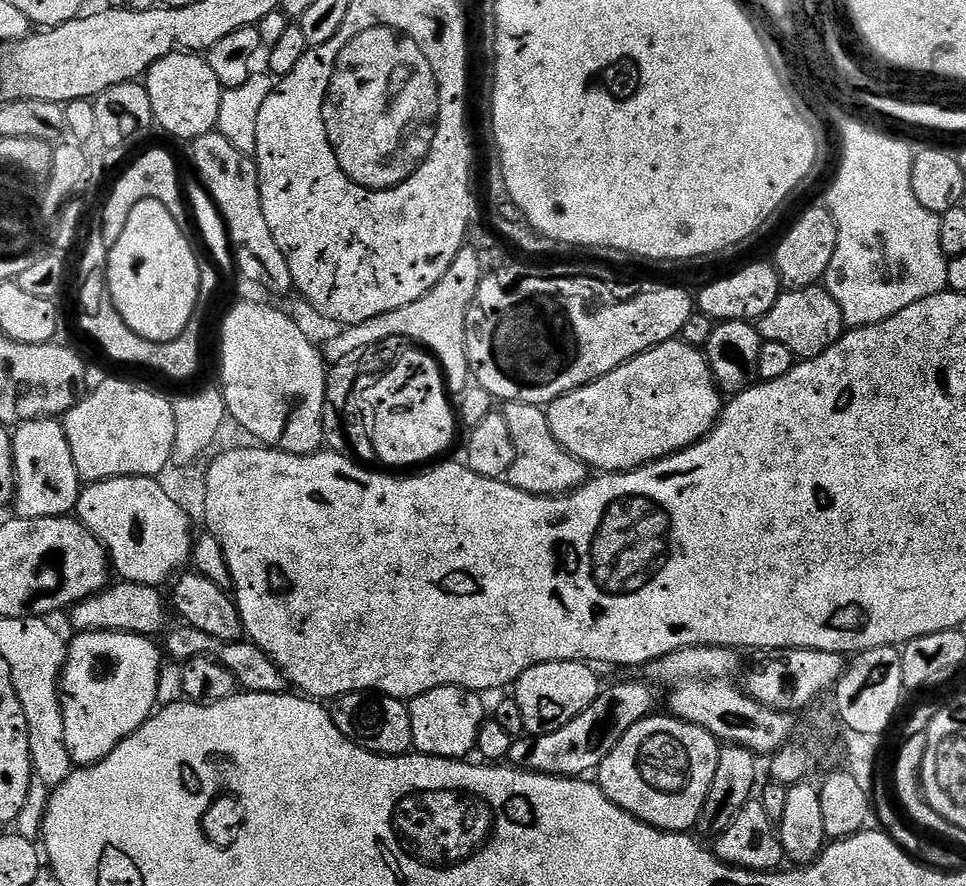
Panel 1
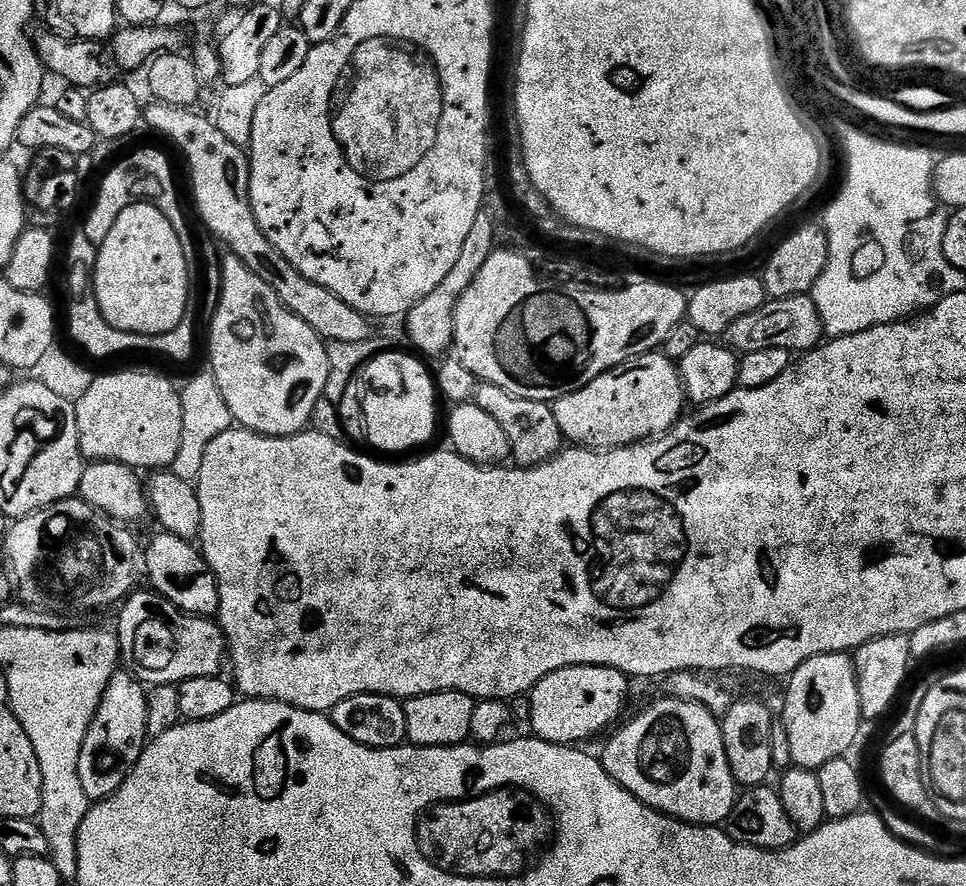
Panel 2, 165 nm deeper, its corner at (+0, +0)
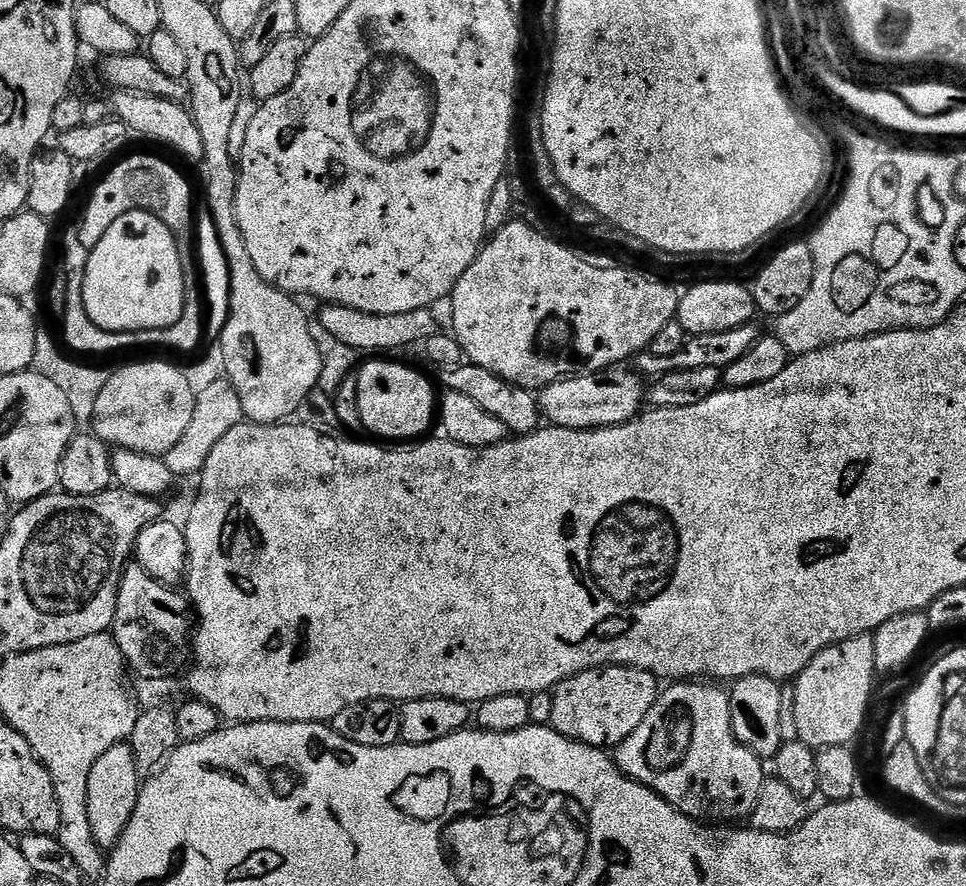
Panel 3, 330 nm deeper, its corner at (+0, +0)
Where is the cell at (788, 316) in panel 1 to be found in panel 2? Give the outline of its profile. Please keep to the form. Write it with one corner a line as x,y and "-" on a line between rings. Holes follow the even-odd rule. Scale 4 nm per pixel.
811,295
791,296
774,300
765,299
764,305
750,314
742,314
738,322
730,322
724,331
722,340
733,352
743,354
754,350
786,350
793,354
803,354
820,347
826,333
822,326
822,318
818,314
818,306

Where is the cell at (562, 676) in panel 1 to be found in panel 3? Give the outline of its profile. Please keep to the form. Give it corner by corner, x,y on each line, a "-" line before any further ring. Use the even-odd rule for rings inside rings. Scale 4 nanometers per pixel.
627,666
591,668
568,676
551,689
554,712
550,726
558,734
592,748
615,750
650,714
650,706
654,706
658,695
656,684
657,677
652,673

